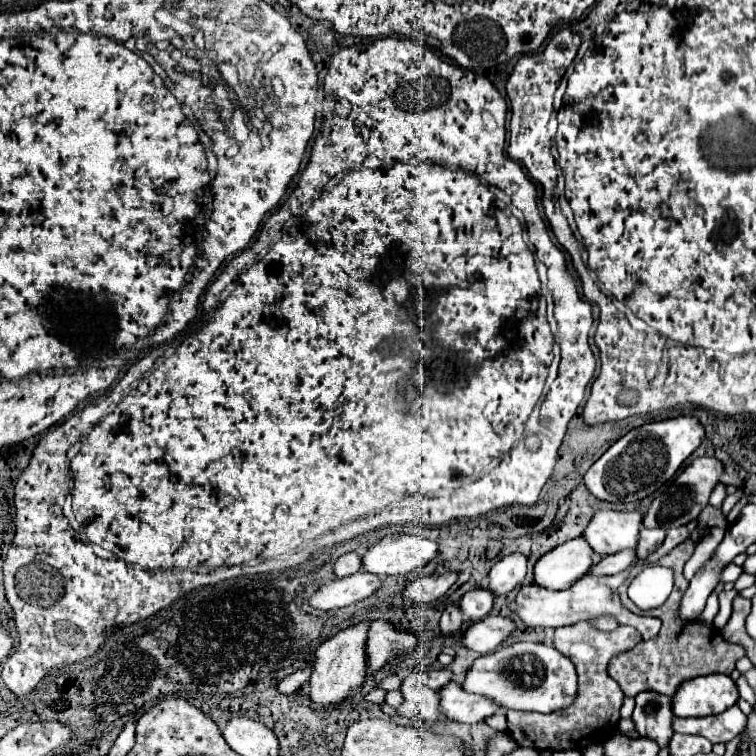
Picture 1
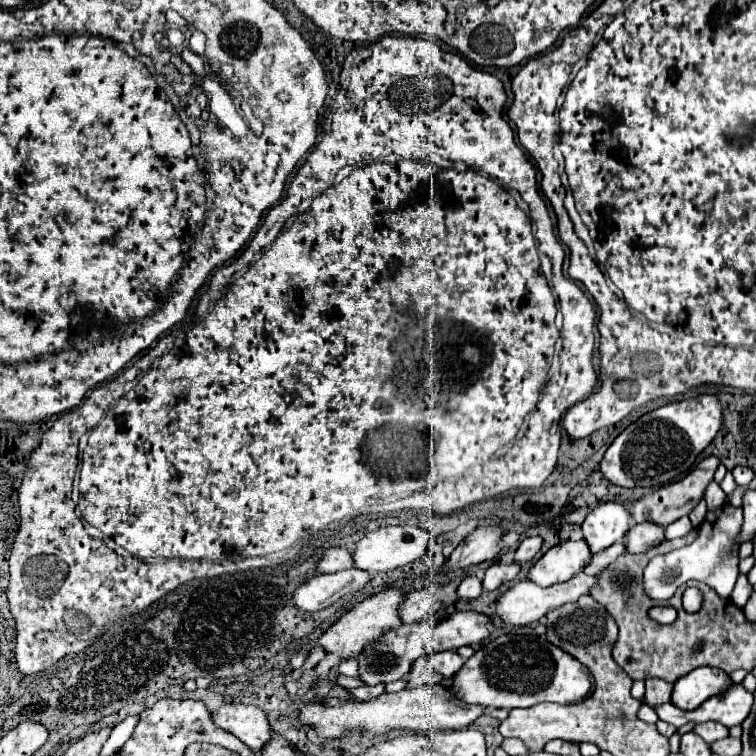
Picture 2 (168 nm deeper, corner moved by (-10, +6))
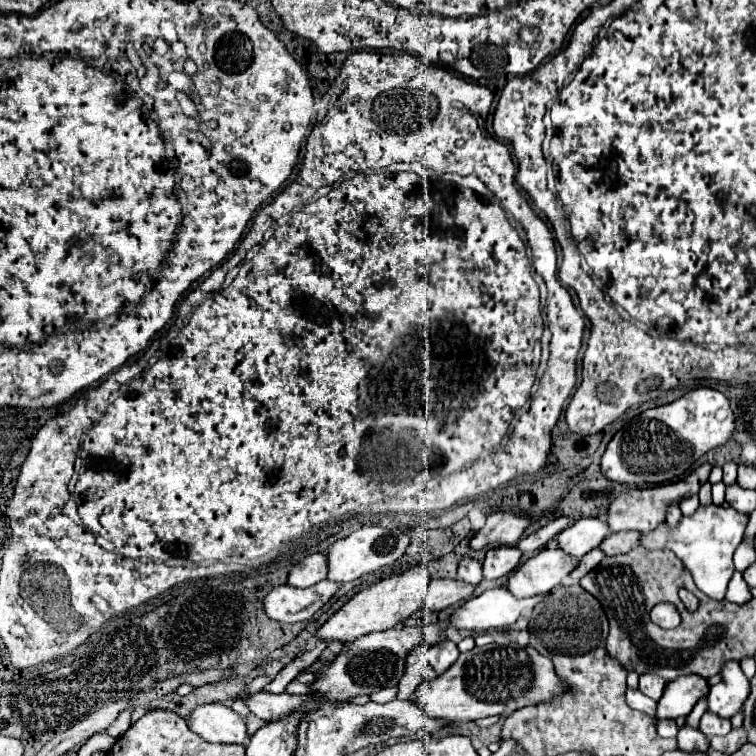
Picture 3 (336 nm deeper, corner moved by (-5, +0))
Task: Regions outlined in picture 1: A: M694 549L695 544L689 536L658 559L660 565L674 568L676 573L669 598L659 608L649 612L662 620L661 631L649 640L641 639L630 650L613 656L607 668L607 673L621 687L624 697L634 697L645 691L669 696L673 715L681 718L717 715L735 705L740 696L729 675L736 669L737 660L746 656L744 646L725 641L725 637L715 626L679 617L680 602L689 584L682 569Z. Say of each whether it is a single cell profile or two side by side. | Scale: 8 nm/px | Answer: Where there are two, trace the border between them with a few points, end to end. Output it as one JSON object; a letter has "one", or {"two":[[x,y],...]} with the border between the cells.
{"A":{"two":[[728,676],[726,674],[712,673],[685,679],[676,688],[672,697]]}}

